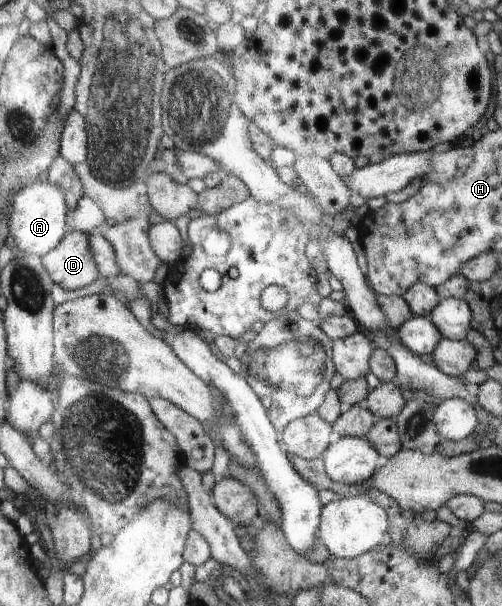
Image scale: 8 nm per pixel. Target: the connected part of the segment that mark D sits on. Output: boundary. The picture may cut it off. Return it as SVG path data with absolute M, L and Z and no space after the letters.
M71 230L64 237L62 244L56 250L52 250L50 254L43 256L43 260L57 285L64 289L84 288L90 282L94 282L98 276L99 268L96 268L95 252L91 246L91 238L87 233Z

